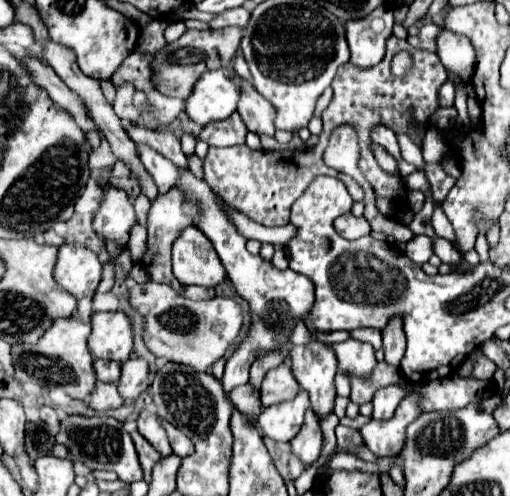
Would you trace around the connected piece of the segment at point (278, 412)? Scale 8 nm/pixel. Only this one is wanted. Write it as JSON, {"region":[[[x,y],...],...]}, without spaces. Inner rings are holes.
{"region":[[[300,391],[292,401],[266,407],[258,417],[258,425],[266,437],[274,441],[290,441],[300,431],[304,423],[304,413],[310,407],[312,405],[308,401],[308,393]]]}

